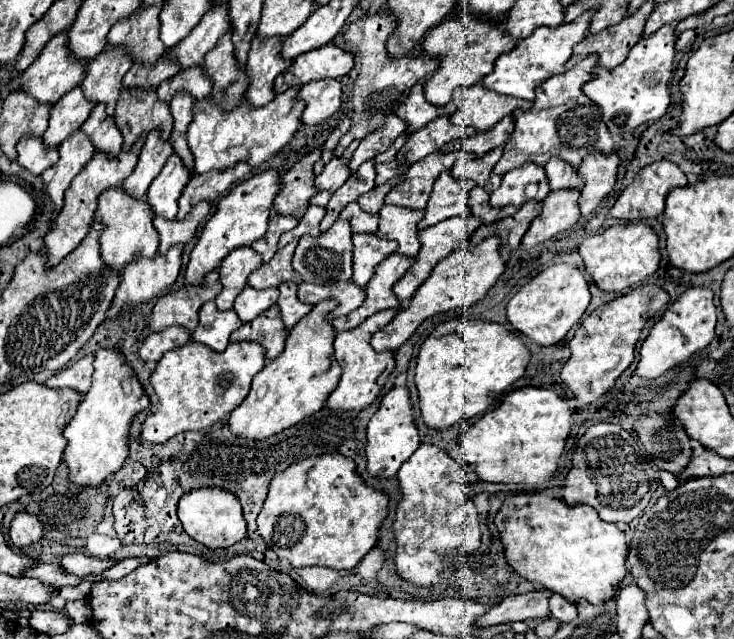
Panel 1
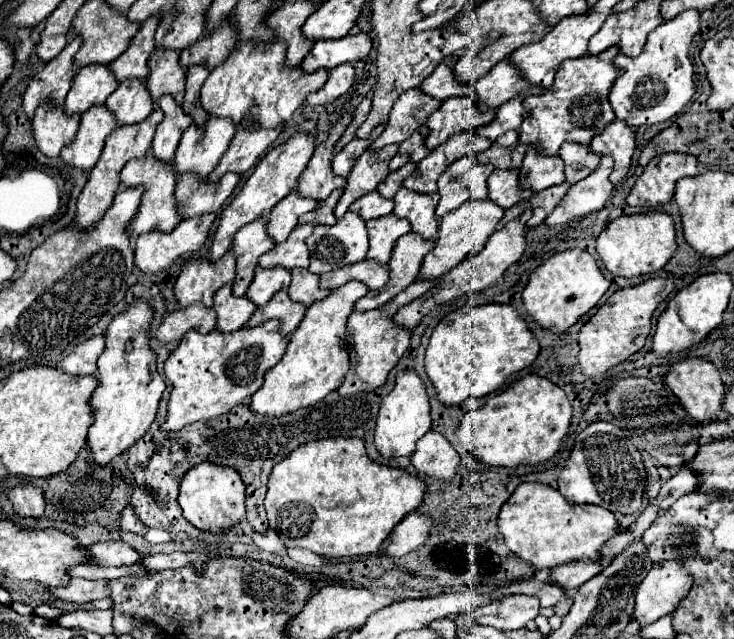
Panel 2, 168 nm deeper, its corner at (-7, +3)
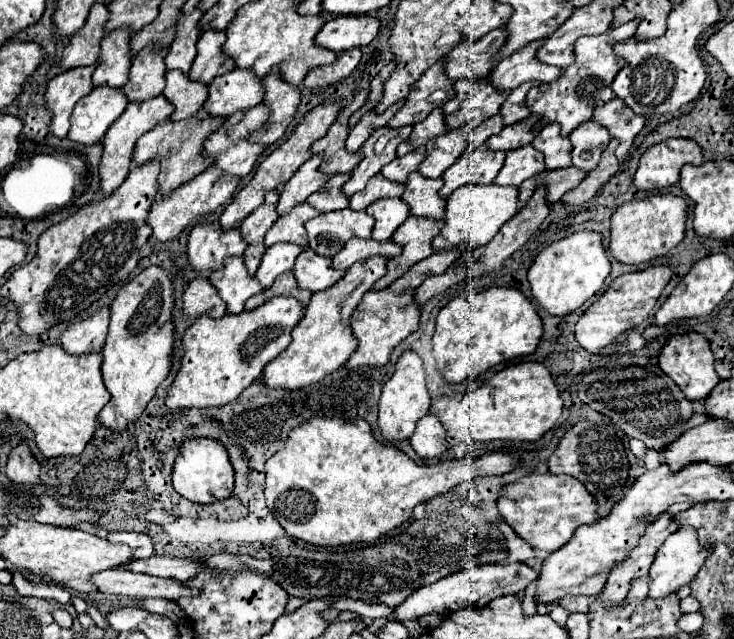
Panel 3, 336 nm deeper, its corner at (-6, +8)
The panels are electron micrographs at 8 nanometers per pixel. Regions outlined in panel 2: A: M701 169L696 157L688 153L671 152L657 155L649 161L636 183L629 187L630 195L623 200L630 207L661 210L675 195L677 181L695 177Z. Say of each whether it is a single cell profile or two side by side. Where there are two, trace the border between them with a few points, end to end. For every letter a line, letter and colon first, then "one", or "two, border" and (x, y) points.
A: one

